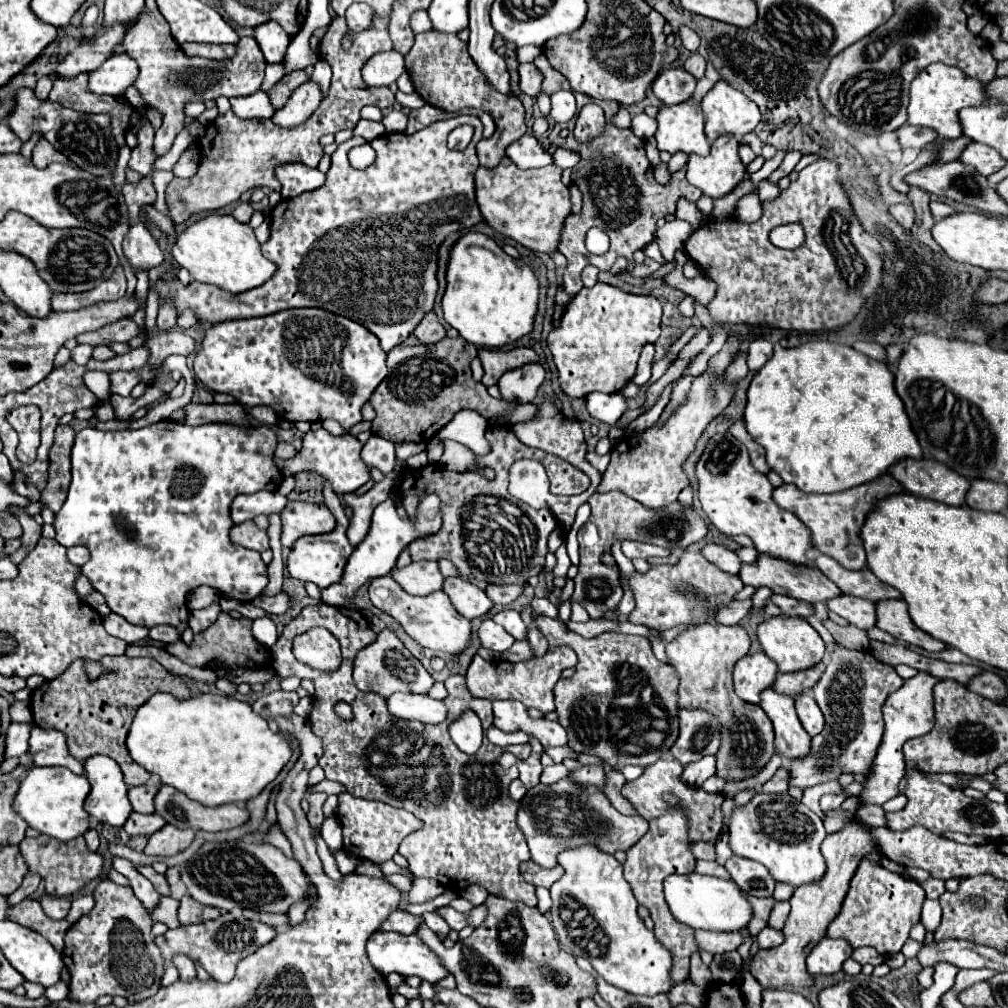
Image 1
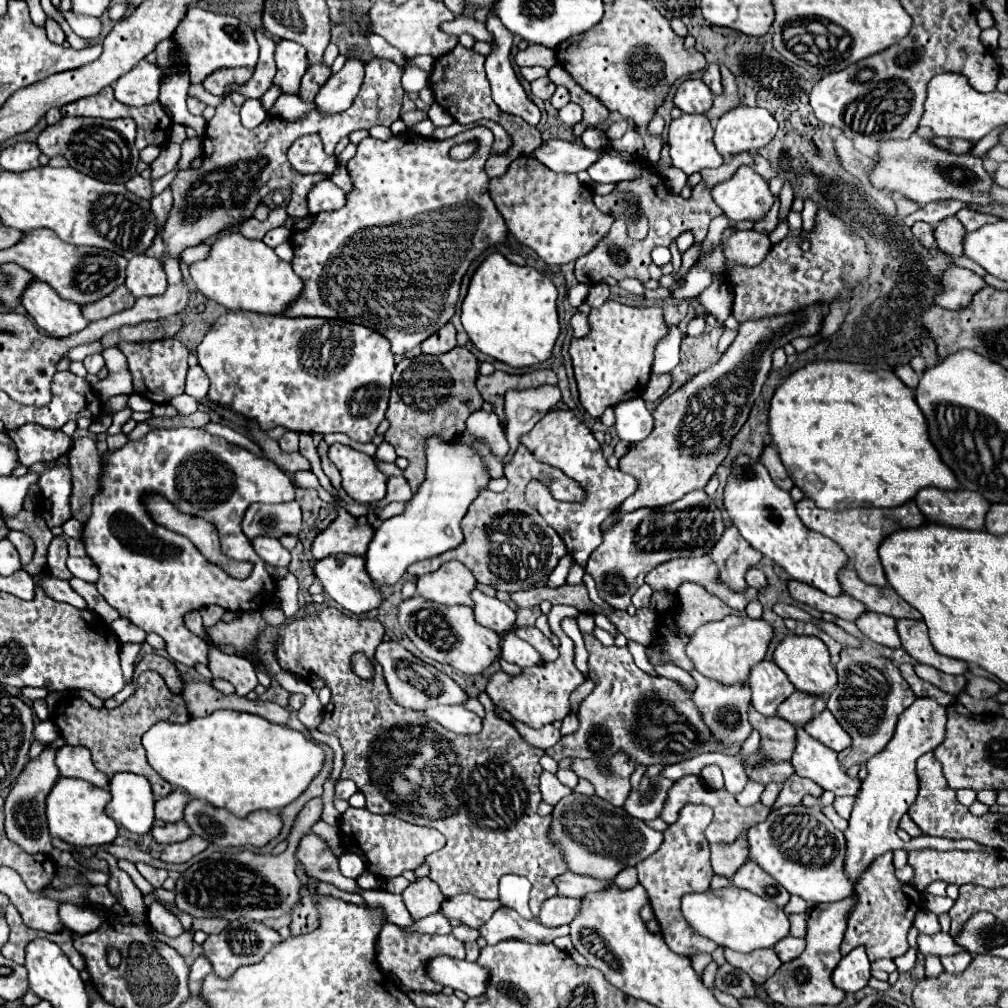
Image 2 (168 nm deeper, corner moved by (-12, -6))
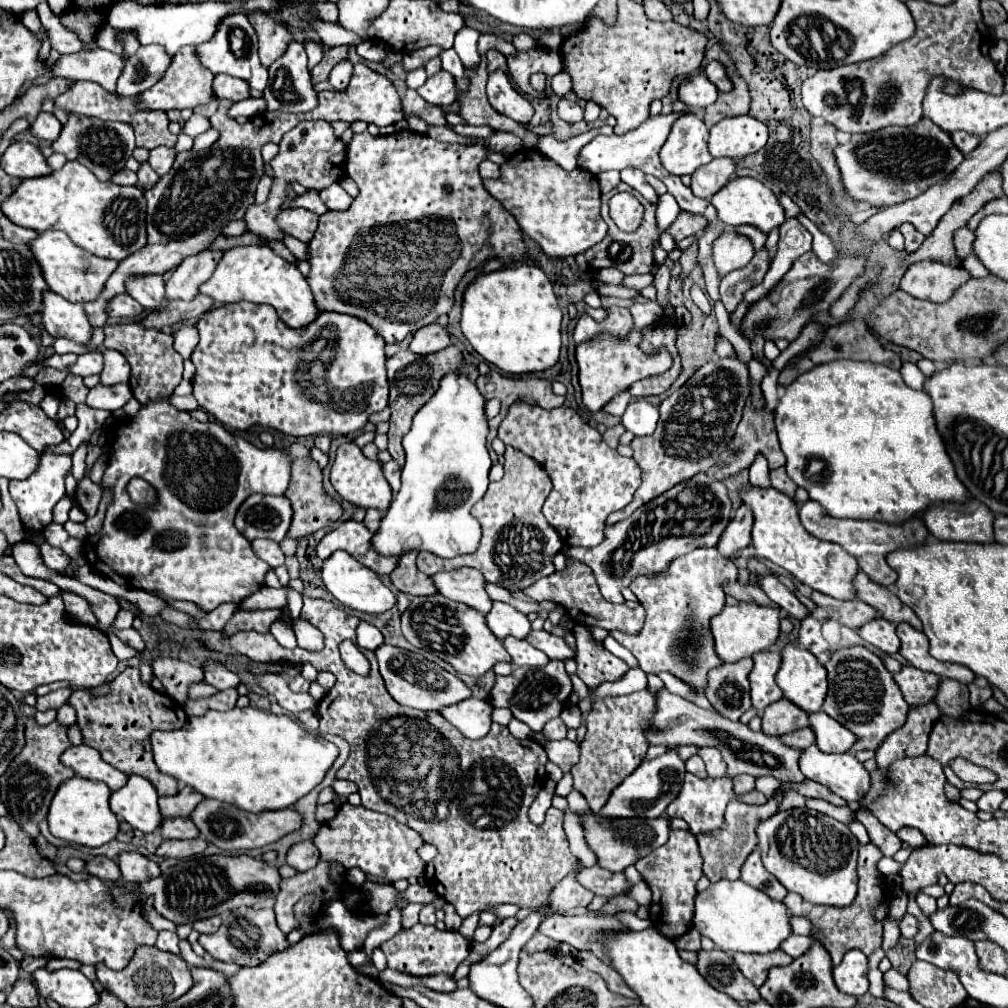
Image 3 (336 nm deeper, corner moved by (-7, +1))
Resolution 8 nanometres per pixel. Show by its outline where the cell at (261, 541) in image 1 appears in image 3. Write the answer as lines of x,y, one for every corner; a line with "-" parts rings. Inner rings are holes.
259,538
259,540
253,542
253,552
255,552
261,560
265,560
271,568
283,566
283,562
285,562
285,556
283,556
279,544
277,544
277,542
267,542
265,538

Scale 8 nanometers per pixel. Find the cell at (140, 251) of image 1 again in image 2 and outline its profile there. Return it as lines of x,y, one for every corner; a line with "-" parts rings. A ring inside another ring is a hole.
146,253
132,257
126,267
126,287
134,293
134,297
164,293
168,283
162,263

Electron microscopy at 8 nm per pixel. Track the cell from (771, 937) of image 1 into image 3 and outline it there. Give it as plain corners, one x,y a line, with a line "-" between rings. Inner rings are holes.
791,934
791,936
783,942
781,950
783,950
785,954
789,954
791,958
799,958
799,956
803,956
803,954
811,948
811,944
813,944
811,936
795,936
795,934

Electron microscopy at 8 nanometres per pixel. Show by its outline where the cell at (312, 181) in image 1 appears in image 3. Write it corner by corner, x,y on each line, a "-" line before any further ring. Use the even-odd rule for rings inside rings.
339,184
329,186
329,190
321,190
319,196
321,196
321,200
327,204
329,210
337,210
337,212
349,210
349,206
351,206
351,202
353,202
353,198
351,198

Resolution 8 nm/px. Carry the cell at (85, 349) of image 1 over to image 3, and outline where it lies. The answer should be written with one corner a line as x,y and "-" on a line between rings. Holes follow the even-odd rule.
99,350
79,354
77,362
69,366
69,372
81,378
91,376
91,374
101,374
101,370
103,370
103,354

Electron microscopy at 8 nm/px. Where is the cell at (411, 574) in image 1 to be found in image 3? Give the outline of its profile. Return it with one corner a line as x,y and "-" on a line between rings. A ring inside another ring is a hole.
459,568
451,572
439,572
433,576
439,594
461,602
481,614
491,610
491,598
485,592
485,578
475,568

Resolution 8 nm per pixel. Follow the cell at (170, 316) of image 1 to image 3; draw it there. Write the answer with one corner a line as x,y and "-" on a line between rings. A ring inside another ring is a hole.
153,148
151,150
151,154
149,154
149,164
151,164
151,168
159,174
159,176
165,176
169,170
171,170
171,166
173,166
173,160
175,160
175,156
177,156
177,150
175,148

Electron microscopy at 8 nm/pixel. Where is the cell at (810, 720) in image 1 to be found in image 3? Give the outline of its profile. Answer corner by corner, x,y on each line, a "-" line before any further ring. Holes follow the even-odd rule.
825,712
811,714
809,720
811,720
811,728
815,730
817,746
825,754
843,754
843,752
849,752
851,746
857,742
853,732
849,732
845,726
835,722

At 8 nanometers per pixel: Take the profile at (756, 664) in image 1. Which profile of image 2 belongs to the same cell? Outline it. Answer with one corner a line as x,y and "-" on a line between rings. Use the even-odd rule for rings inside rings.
760,661
754,665
748,685
752,691
752,705
762,715
774,715
778,705
794,693
794,685
774,661

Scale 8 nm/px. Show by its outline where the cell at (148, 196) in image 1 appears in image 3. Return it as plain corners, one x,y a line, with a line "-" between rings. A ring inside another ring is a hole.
123,168
123,170
119,170
119,172
115,172
115,174
113,174
111,182
119,184
119,186
133,186
133,184
137,182
137,174
135,174
135,172
131,172
129,168

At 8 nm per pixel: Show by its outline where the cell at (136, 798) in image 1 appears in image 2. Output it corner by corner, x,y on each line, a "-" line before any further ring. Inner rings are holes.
174,789
172,793
168,793
166,797
158,799
156,805
154,805
154,813
156,813
156,819
160,821
166,821
166,823
176,823
182,819
182,811
184,811
184,805
188,801
188,793
184,793
182,789

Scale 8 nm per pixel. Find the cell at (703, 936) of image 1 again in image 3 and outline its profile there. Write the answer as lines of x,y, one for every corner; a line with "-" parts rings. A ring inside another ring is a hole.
777,950
775,954
733,954
733,960
757,988
767,980
769,968
789,966
793,962
793,958
781,950

